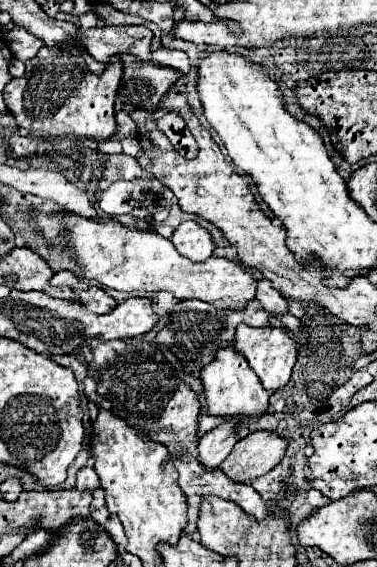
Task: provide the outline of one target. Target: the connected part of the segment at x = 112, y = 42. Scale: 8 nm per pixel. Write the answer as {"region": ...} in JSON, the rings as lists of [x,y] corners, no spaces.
{"region":[[[95,27],[77,33],[77,45],[85,47],[97,61],[107,63],[111,55],[131,53],[141,61],[151,61],[153,33],[147,27]]]}

